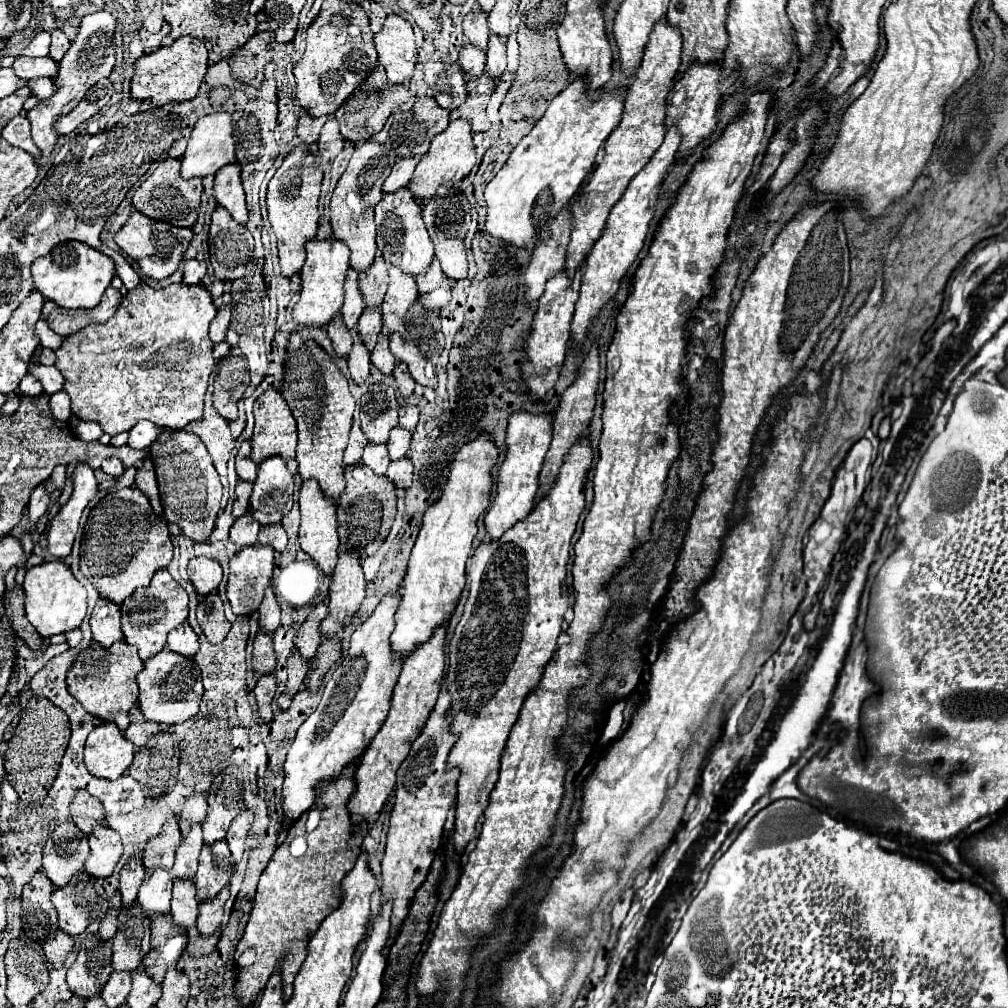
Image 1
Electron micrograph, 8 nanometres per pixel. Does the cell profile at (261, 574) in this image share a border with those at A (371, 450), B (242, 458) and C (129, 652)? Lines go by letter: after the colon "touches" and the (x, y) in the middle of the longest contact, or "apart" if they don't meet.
A: apart
B: apart
C: apart

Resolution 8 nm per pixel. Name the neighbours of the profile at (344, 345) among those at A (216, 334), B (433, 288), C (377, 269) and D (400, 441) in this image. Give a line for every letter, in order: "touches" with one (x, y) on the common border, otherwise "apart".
A: apart
B: apart
C: apart
D: apart

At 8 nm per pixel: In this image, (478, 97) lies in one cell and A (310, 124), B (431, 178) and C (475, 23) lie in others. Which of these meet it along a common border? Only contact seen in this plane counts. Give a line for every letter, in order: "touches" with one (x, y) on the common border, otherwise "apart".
A: apart
B: touches (469, 122)
C: apart

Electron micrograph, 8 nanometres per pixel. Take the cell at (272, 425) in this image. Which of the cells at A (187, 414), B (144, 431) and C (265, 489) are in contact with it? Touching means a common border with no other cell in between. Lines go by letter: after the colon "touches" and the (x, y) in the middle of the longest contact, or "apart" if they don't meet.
A: apart
B: apart
C: touches (272, 456)

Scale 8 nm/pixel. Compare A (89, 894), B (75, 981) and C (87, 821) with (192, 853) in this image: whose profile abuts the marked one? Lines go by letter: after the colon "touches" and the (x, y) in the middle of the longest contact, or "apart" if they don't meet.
A: apart
B: apart
C: apart

